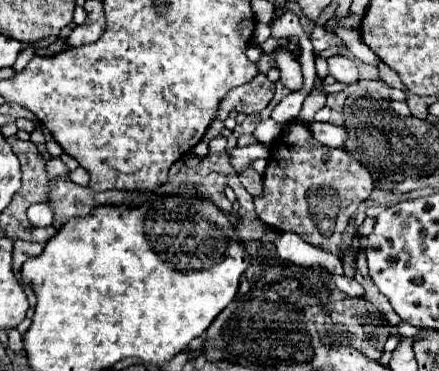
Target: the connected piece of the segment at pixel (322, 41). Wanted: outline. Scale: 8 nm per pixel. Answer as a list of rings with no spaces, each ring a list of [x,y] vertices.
[[[315,27],[313,29],[313,35],[311,35],[311,41],[313,41],[313,47],[315,51],[323,51],[327,47],[333,47],[333,45],[343,45],[343,41],[331,33],[327,33],[323,27]]]

